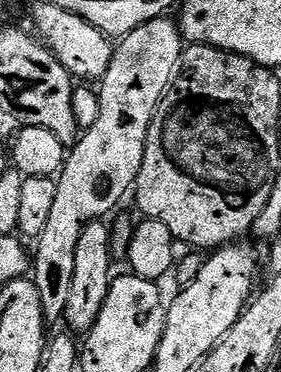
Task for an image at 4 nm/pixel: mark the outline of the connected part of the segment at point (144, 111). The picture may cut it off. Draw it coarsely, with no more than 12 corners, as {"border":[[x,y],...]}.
{"border":[[181,27],[117,41],[100,115],[69,149],[32,252],[47,325],[84,226],[131,195],[178,71]]}

